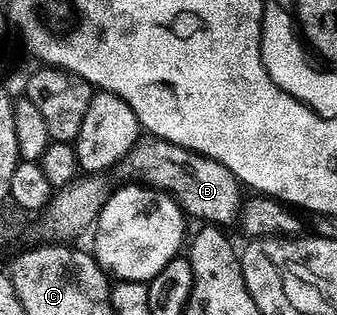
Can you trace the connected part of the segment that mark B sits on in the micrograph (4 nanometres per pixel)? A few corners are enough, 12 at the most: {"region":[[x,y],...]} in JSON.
{"region":[[154,136],[130,178],[218,227],[243,200],[223,163]]}

